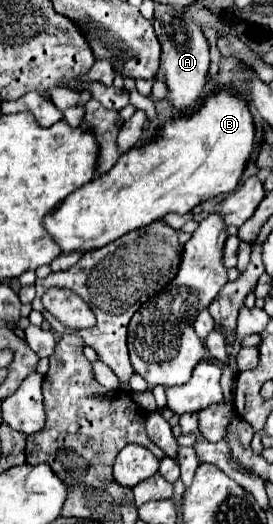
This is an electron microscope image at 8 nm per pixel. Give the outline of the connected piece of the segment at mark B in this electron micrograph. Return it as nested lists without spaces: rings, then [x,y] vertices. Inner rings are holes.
[[[220,90],[210,94],[204,104],[188,118],[166,122],[160,130],[158,138],[142,148],[134,146],[120,156],[120,160],[112,166],[110,172],[96,176],[76,192],[72,192],[60,206],[44,216],[44,228],[62,248],[62,254],[70,252],[90,252],[106,246],[108,242],[132,232],[136,228],[144,228],[154,220],[160,220],[168,212],[186,214],[196,204],[214,198],[218,194],[232,192],[242,176],[244,164],[250,158],[250,150],[254,144],[254,122],[248,112],[246,100],[242,96],[232,94],[230,90]]]

